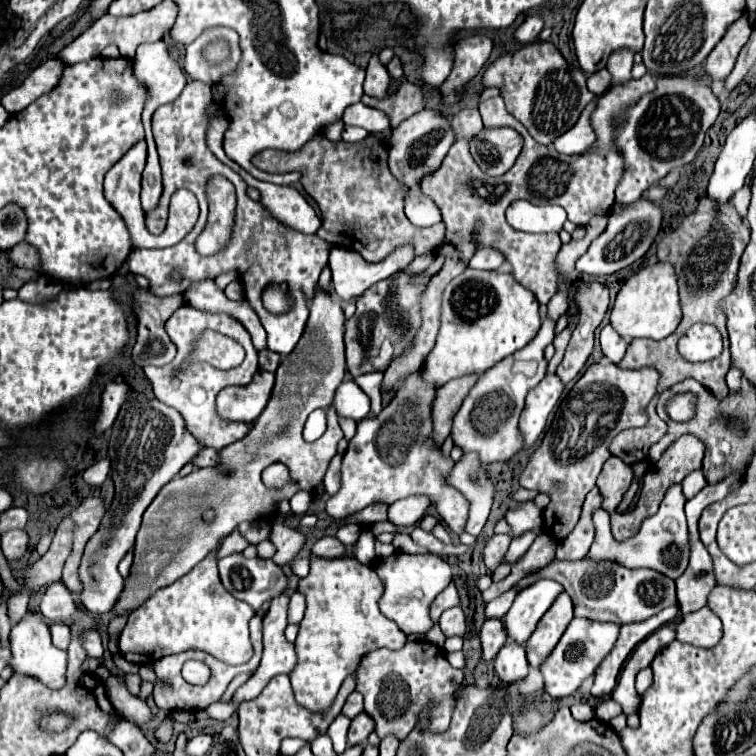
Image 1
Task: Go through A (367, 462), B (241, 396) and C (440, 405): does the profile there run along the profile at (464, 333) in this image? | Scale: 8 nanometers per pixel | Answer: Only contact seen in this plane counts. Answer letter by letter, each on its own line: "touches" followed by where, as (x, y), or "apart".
A: touches (427, 381)
B: apart
C: touches (459, 377)

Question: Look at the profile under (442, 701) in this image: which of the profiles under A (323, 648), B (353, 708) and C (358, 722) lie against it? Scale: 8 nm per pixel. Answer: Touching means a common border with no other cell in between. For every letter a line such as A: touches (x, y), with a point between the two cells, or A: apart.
A: touches (377, 649)
B: touches (362, 697)
C: touches (371, 718)

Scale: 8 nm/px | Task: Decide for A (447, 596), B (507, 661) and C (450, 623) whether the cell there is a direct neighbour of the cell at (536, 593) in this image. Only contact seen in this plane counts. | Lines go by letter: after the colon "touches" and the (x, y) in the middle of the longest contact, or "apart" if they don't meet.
A: apart
B: touches (516, 642)
C: apart

